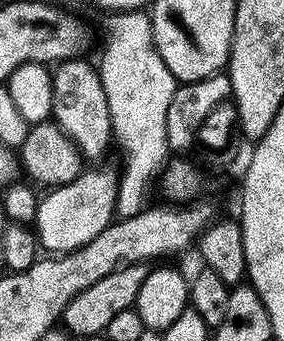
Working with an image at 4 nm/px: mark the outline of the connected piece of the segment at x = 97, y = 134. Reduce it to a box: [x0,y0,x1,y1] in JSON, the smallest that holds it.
[52,58,114,160]

